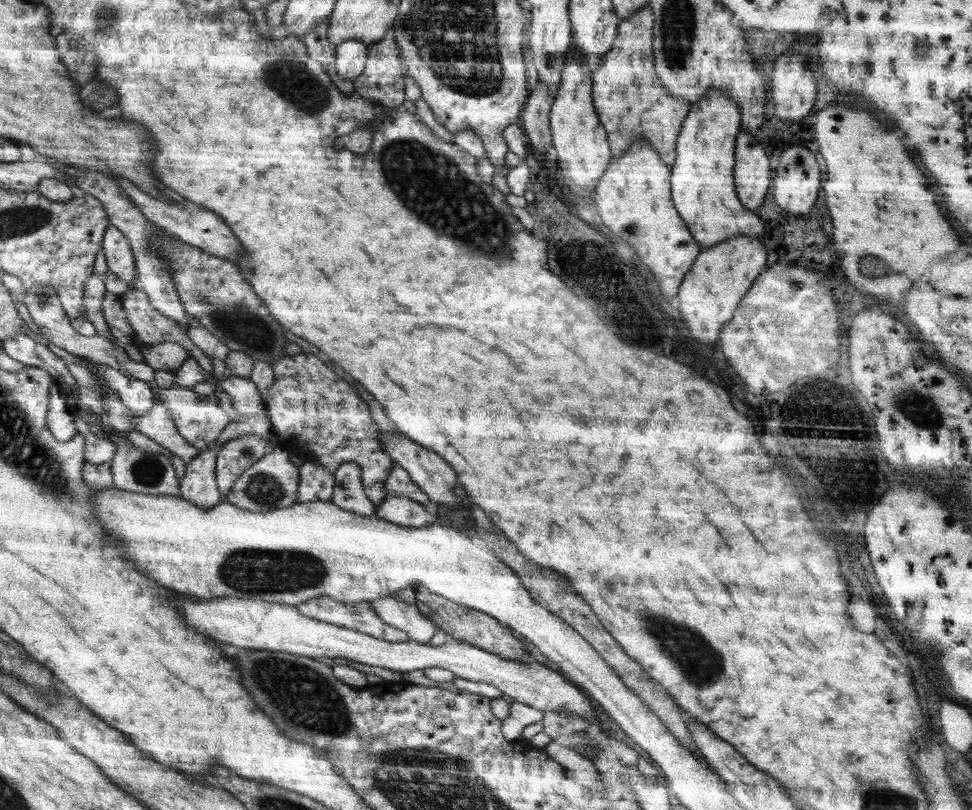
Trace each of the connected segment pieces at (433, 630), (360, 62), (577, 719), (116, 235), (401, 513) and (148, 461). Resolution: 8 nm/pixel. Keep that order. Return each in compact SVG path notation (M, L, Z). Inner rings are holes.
M390 595L370 600L369 603L382 622L404 630L416 642L428 643L438 631L437 626L419 611L416 601L405 602Z
M349 38L336 46L334 66L340 78L353 81L364 70L368 44Z
M544 712L542 723L541 732L550 736L550 740L559 741L563 744L570 735L588 728L591 724L587 718L573 714L560 714L559 712Z
M112 226L108 228L105 239L104 239L104 255L106 255L106 269L111 270L117 276L117 282L124 282L124 284L131 284L134 282L135 288L135 280L137 280L137 272L135 271L135 259L131 252L131 246L127 240L127 238L118 230L116 227Z
M405 496L386 497L377 507L374 514L388 522L403 527L420 528L438 522L438 518L424 509L425 505Z
M88 423L87 425L92 434L95 434L98 438L105 438L110 442L114 442L116 445L116 454L110 461L114 487L128 492L139 492L140 494L150 494L152 496L179 495L180 480L176 476L173 461L167 456L159 452L146 452L138 449L126 437L111 433L96 423Z

